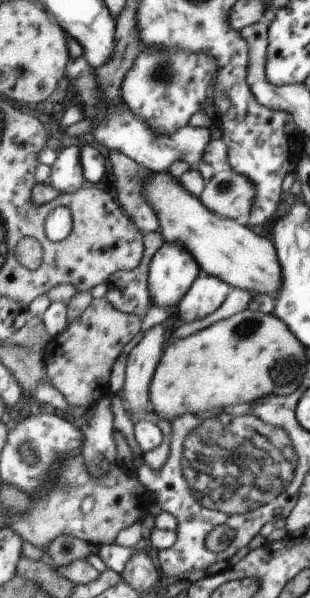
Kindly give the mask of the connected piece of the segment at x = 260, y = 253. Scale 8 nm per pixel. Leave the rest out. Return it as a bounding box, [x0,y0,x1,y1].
[145,171,284,297]

